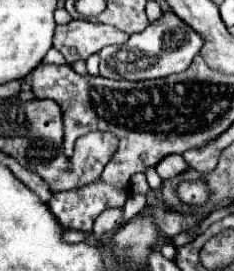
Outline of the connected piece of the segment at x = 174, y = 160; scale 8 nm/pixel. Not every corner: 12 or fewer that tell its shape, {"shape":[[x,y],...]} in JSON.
{"shape":[[173,153],[157,163],[161,179],[187,169],[181,155]]}

